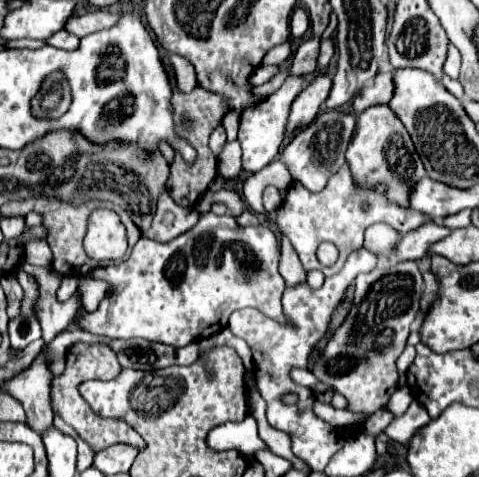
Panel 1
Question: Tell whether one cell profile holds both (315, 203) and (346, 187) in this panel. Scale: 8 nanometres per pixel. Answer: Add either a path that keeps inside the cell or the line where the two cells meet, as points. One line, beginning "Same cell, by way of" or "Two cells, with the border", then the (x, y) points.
Same cell, by way of (328, 196)

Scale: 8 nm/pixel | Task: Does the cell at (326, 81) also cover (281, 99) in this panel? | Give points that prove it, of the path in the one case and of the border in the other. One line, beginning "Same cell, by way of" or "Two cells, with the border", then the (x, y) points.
Two cells, with the border (287, 134), (291, 105), (294, 103), (296, 96), (309, 85), (309, 80)

